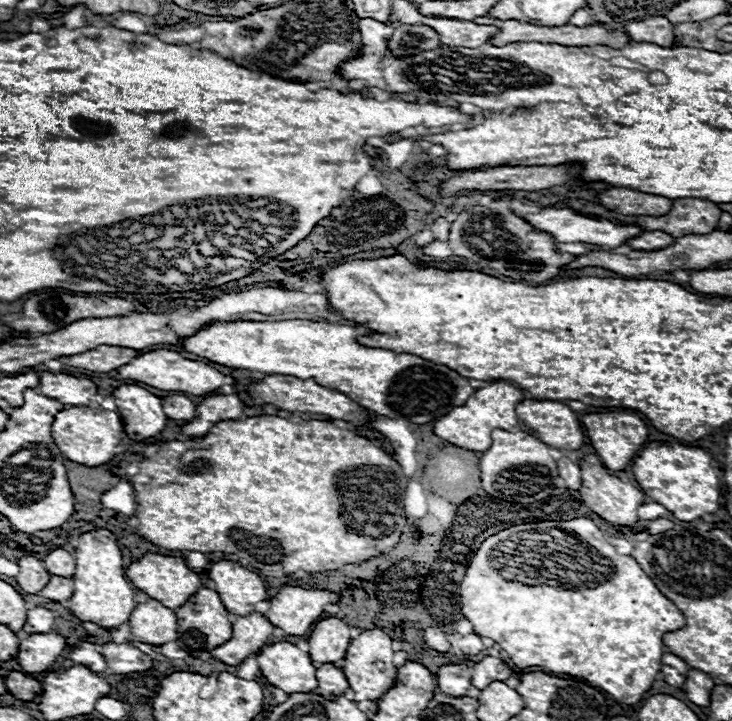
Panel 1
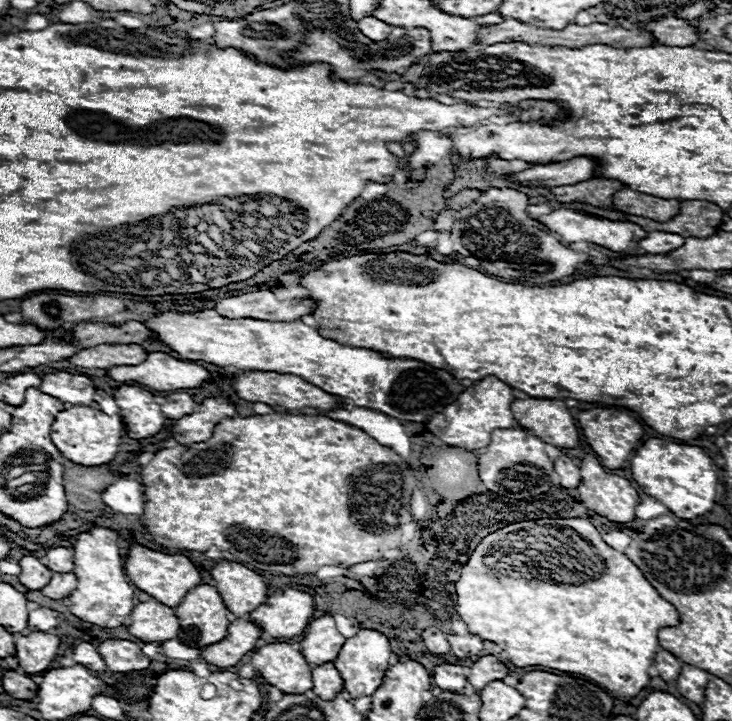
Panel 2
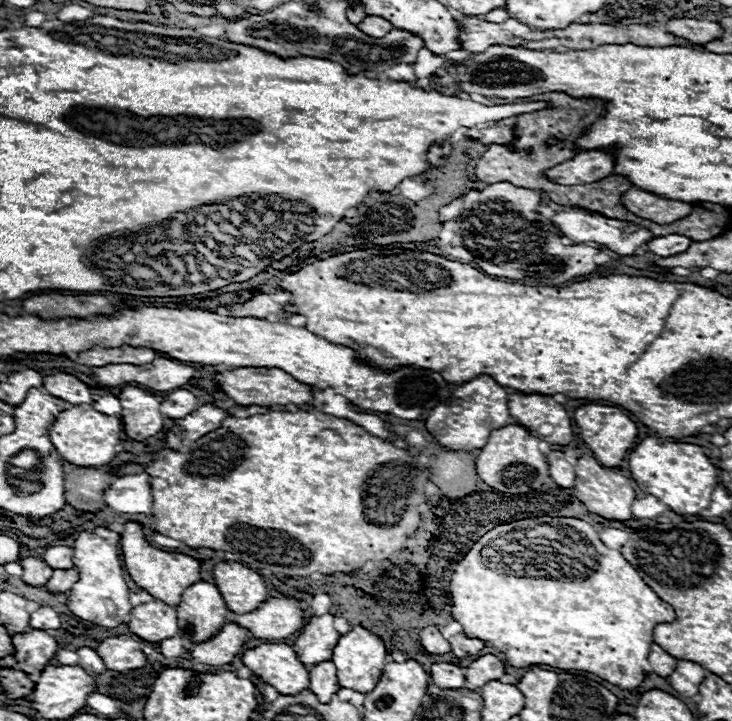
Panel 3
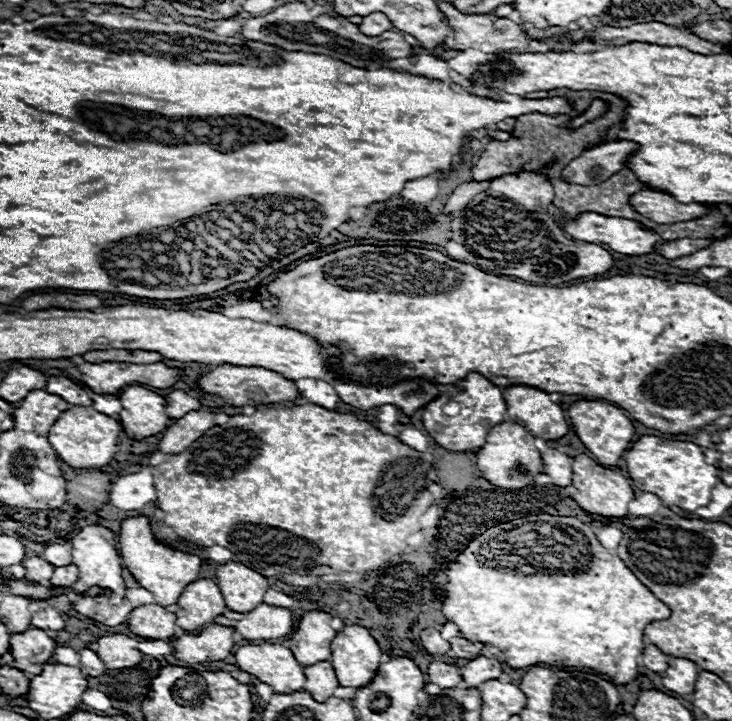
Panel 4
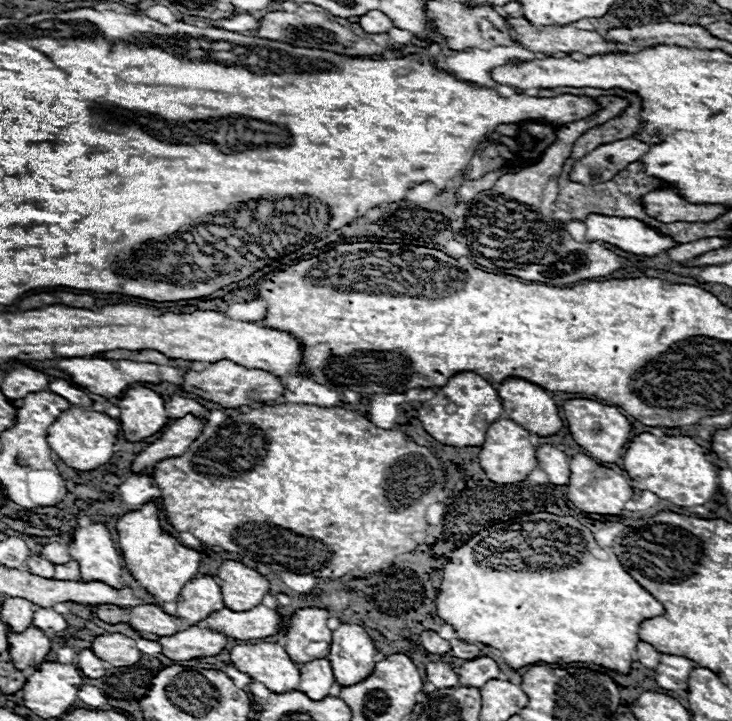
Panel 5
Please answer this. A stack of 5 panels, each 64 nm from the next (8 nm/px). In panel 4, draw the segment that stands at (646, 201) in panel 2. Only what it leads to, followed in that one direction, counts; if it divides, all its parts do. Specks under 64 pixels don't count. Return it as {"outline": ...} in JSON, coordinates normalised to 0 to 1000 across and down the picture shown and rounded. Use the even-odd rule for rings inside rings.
{"outline":[[[896,264],[869,266],[866,272],[861,272],[861,283],[872,297],[899,311],[921,311],[921,308],[945,305],[964,297],[962,283],[932,283],[923,280],[918,272]]]}

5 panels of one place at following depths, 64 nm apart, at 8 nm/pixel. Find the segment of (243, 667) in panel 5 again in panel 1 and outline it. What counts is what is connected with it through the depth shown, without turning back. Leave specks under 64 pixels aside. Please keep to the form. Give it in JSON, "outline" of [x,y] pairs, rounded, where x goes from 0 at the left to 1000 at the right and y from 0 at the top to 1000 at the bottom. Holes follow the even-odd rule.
{"outline":[[[380,890],[361,899],[352,910],[358,938],[393,963],[426,960],[434,951],[432,926],[423,907],[407,902],[399,890]]]}

